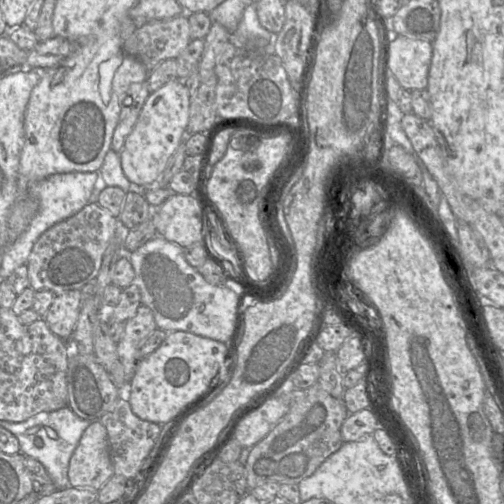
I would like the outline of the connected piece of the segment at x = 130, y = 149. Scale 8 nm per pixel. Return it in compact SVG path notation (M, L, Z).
M173 80L150 93L138 120L121 150L122 170L137 185L148 185L158 179L170 156L184 137L189 120L190 92L184 81Z

